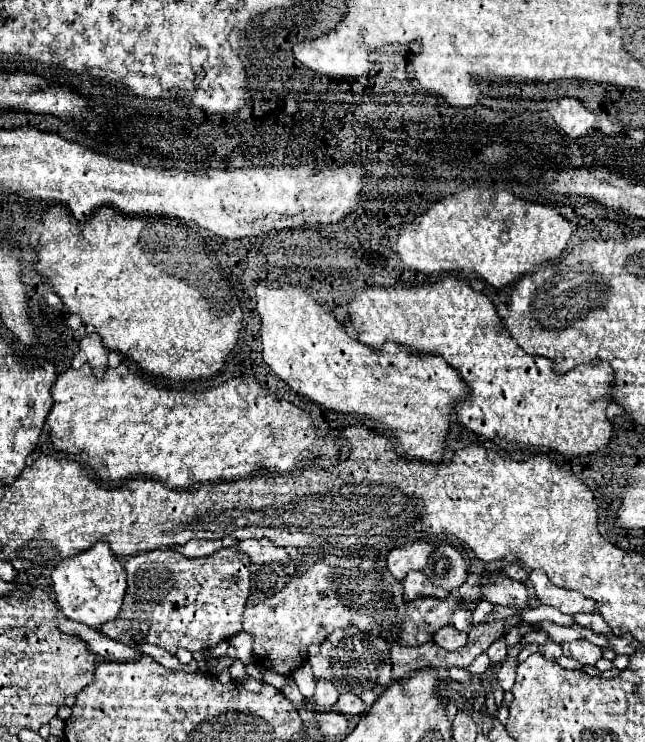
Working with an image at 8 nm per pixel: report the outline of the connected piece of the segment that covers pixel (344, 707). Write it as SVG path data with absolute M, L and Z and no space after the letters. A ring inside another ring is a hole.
M341 693L339 701L337 701L337 711L347 717L359 717L361 713L365 713L365 705L357 695Z

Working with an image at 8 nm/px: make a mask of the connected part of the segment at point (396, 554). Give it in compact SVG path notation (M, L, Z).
M423 541L393 549L387 557L387 569L391 571L391 575L397 581L401 581L401 577L405 577L413 569L423 571L431 551L433 551L433 547L429 543L423 543Z

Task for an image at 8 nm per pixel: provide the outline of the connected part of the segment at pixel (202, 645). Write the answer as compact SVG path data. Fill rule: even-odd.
M223 547L217 553L201 559L189 559L179 551L171 549L155 549L149 553L133 555L125 561L127 579L127 595L121 609L121 615L109 623L105 623L99 631L119 641L123 645L157 645L169 653L177 653L177 649L197 651L197 649L213 649L221 641L229 641L233 635L241 633L241 615L249 597L251 579L249 579L249 557L245 553L237 553L233 547Z

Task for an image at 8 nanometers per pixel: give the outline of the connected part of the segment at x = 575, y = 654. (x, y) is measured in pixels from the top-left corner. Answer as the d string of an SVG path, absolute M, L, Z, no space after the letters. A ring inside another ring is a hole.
M571 641L571 643L561 643L563 655L577 659L581 665L595 665L597 659L601 659L601 647L589 643L589 641Z

